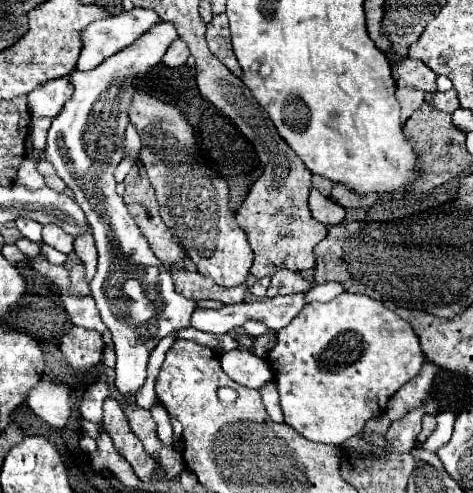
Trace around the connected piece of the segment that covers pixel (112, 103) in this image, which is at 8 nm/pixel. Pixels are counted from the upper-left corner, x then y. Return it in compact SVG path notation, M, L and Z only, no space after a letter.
M170 23L154 25L144 37L128 49L108 57L96 69L74 69L68 77L74 85L72 97L64 109L52 119L42 153L28 151L32 161L48 161L56 173L74 191L74 199L82 207L98 249L98 267L92 279L92 297L102 321L112 333L116 349L116 391L122 397L132 397L146 381L146 367L152 349L158 341L180 327L190 325L190 315L196 301L190 301L174 291L168 267L152 253L146 237L134 225L124 201L116 195L114 169L124 157L124 131L130 123L128 109L138 81L150 67L158 65L172 41L178 39Z

